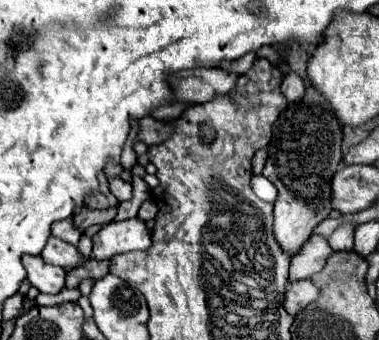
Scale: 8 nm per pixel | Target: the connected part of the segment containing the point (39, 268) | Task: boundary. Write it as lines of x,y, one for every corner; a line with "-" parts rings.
22,256
22,264
28,272
28,280
32,286
36,286
42,294
58,294
64,288
66,270
46,264
40,256

